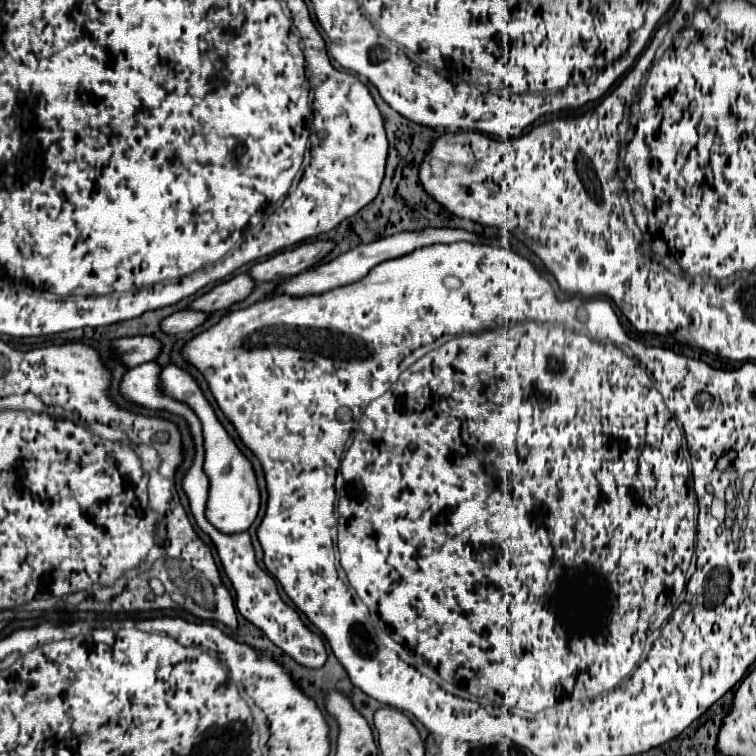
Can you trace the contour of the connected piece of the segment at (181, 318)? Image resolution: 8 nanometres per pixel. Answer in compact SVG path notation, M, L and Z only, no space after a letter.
M178 311L166 319L160 321L160 329L166 333L166 335L176 335L176 333L186 333L186 331L192 331L194 327L198 327L200 323L206 321L206 313L200 313L200 311Z

